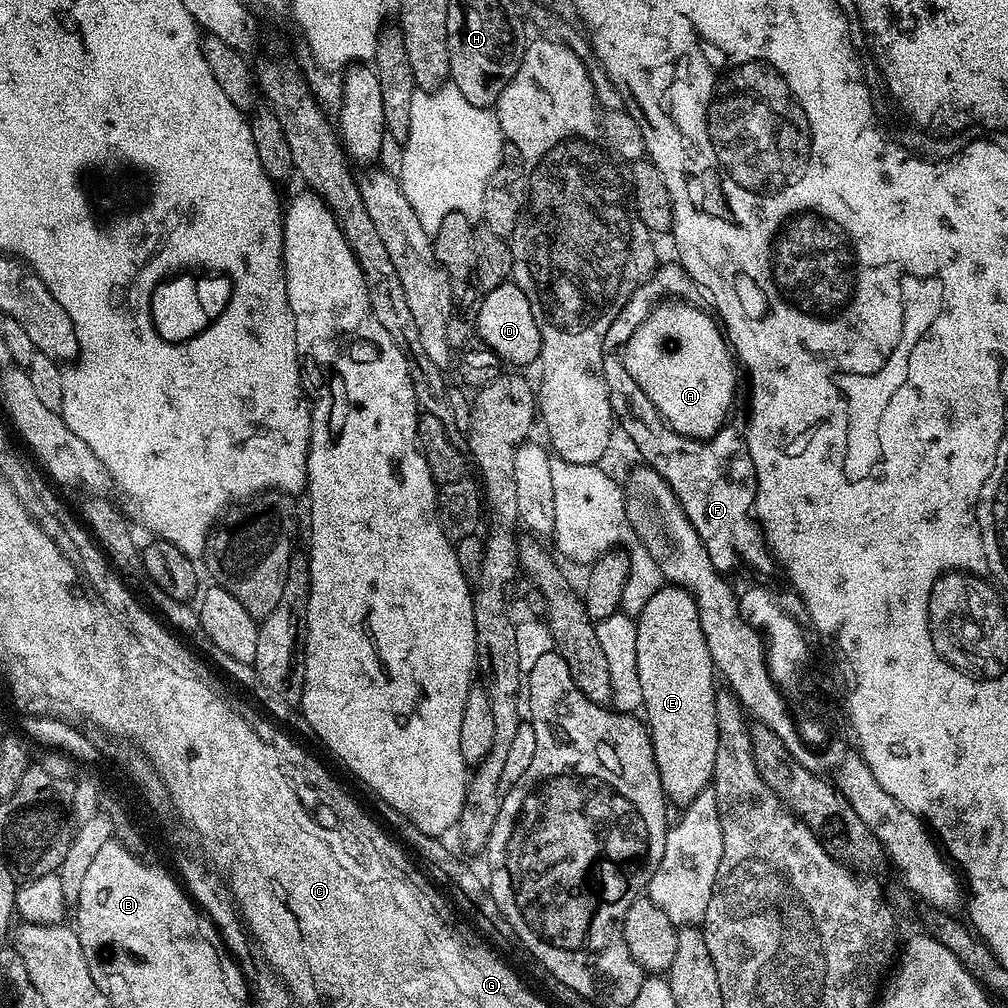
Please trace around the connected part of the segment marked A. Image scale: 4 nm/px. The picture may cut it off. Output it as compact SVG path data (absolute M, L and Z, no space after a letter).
M669 298L657 304L645 316L638 330L630 334L630 342L626 342L622 349L622 359L630 378L638 382L642 394L646 394L650 402L654 402L660 417L674 431L689 436L692 440L708 440L725 427L727 420L724 419L736 396L737 365L721 325L711 315L708 317L702 309L695 308L692 304L683 304L682 301L680 298Z

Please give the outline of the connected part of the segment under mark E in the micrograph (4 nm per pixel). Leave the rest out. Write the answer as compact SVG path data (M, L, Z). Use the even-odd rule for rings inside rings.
M662 586L656 591L654 598L650 598L650 602L646 602L646 606L642 606L639 616L635 617L635 622L636 637L638 638L638 682L642 686L642 702L644 703L642 712L646 717L648 730L652 734L654 758L658 762L658 774L662 778L665 797L673 805L676 803L680 804L679 806L687 806L694 802L694 798L698 798L698 794L702 794L704 788L711 785L714 774L714 757L718 754L718 718L714 718L714 702L718 691L715 680L718 680L718 676L712 667L710 646L706 646L706 634L702 634L702 622L698 622L698 606L694 602L694 598L684 588Z

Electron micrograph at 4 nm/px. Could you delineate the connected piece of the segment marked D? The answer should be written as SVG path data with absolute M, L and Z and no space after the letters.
M511 282L494 286L494 290L484 292L476 310L475 335L505 365L535 365L540 359L542 350L542 334L538 330L538 322L534 322L534 310L530 310L530 298L522 294L522 290Z

